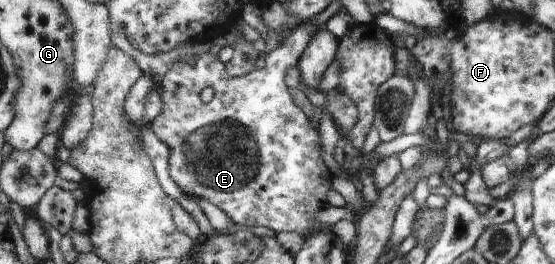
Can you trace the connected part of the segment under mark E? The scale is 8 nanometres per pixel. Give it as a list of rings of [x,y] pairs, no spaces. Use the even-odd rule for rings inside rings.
[[[314,17],[308,21],[301,21],[294,25],[291,34],[285,38],[285,42],[265,57],[265,66],[261,69],[255,68],[252,72],[240,75],[239,77],[230,77],[226,70],[226,63],[222,62],[217,54],[202,51],[199,55],[194,56],[192,62],[188,64],[184,59],[178,61],[170,70],[159,80],[157,87],[161,94],[163,104],[162,110],[152,119],[150,130],[154,132],[157,138],[162,141],[169,150],[168,155],[168,172],[170,178],[176,183],[185,195],[198,199],[204,199],[211,202],[214,206],[225,212],[237,226],[241,229],[253,227],[266,227],[275,233],[295,232],[306,238],[310,233],[322,226],[322,212],[330,206],[328,193],[334,178],[331,170],[326,166],[321,153],[321,138],[317,129],[310,125],[311,120],[306,114],[292,101],[292,95],[288,91],[289,86],[286,84],[285,76],[292,67],[296,67],[305,48],[310,44],[320,28],[313,22]],[[211,87],[214,89],[215,96],[209,103],[204,103],[200,99],[200,92],[203,88]]]

